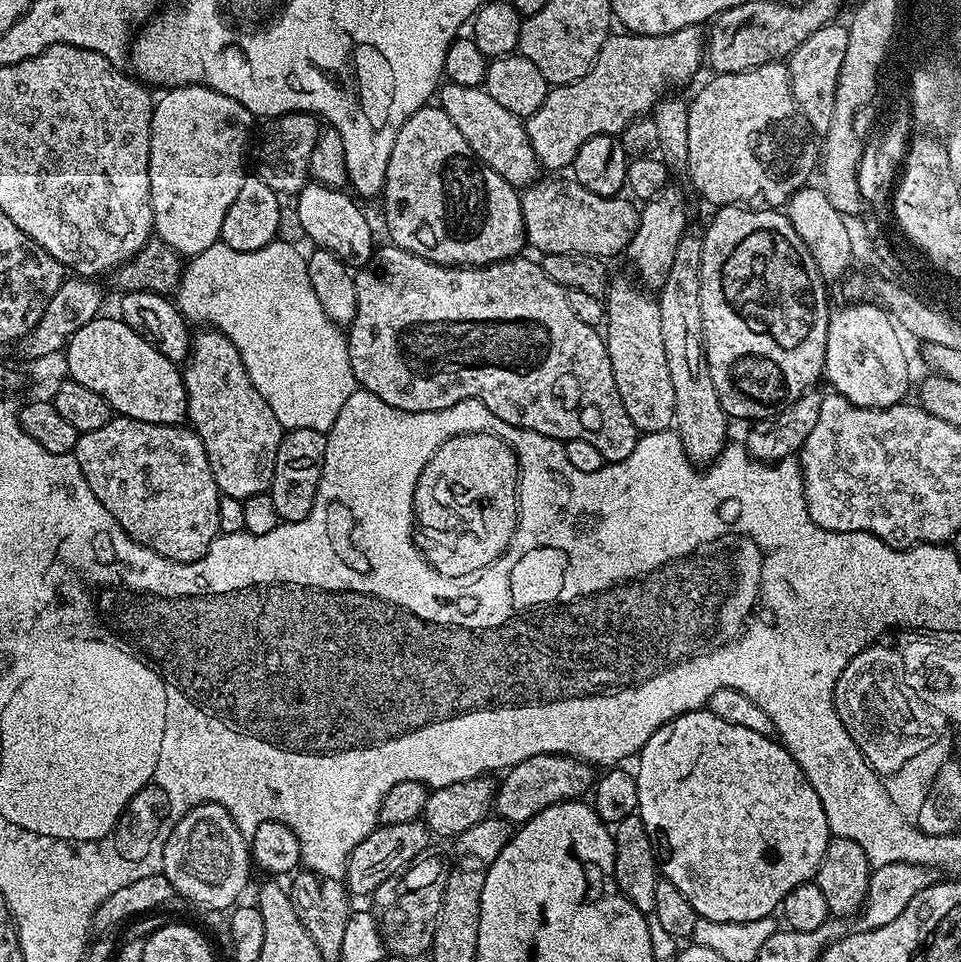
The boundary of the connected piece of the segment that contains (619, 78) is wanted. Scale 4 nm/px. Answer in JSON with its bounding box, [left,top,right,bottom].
[526,24,706,169]

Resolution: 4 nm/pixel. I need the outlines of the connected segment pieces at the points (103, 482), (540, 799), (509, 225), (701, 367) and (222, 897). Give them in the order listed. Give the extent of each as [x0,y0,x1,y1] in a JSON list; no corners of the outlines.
[[74,414,222,564],[494,754,593,826],[382,106,526,268],[658,230,730,466],[162,804,250,912]]

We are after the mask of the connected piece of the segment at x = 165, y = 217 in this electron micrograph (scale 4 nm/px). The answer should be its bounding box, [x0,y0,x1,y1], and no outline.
[148,84,254,258]

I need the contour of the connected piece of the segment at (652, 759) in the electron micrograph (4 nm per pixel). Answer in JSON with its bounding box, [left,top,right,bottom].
[634,710,830,923]

